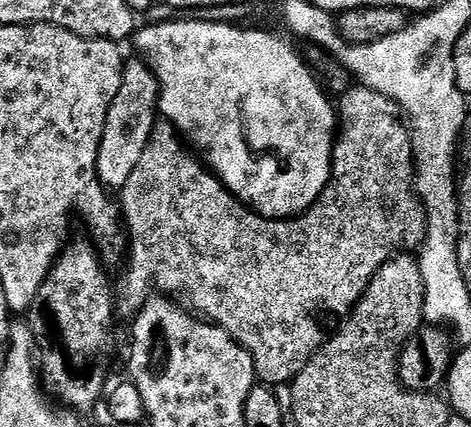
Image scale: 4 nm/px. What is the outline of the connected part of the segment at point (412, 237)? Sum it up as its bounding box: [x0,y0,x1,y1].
[118,83,425,386]

